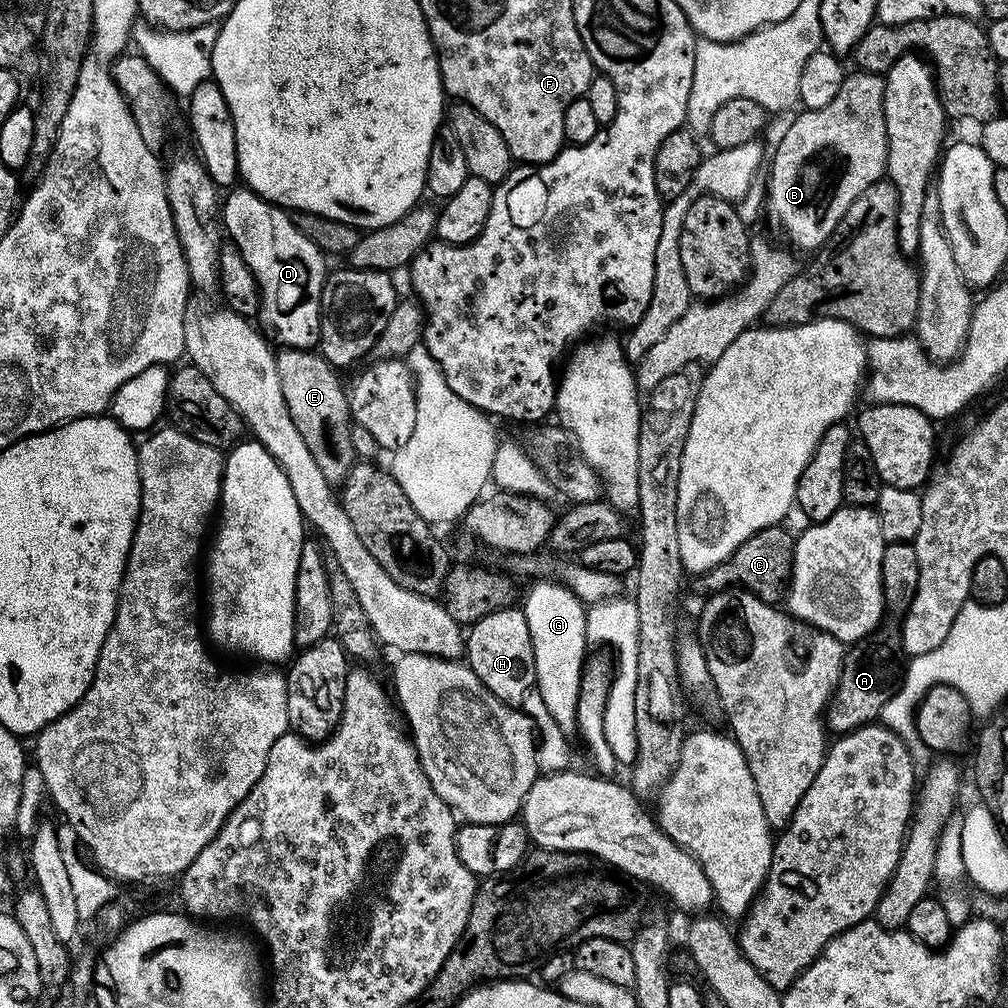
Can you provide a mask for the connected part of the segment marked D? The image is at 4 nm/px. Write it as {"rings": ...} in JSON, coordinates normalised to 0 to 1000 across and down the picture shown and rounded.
{"rings":[[[234,185],[220,198],[220,226],[225,237],[240,248],[244,264],[252,268],[258,285],[257,328],[263,337],[278,345],[310,345],[317,335],[317,297],[323,277],[322,251],[318,250],[291,220],[289,213],[276,202],[261,198],[245,185]]]}

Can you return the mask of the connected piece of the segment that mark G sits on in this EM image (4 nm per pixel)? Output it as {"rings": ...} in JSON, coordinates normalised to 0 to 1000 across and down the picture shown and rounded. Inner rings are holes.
{"rings":[[[536,573],[531,576],[532,579],[524,587],[524,592],[521,593],[520,599],[518,595],[518,606],[522,613],[522,621],[526,621],[526,637],[530,641],[530,665],[532,666],[532,682],[531,686],[538,688],[538,696],[542,696],[542,704],[546,704],[546,712],[550,712],[550,716],[554,716],[556,723],[561,728],[567,728],[571,726],[571,705],[573,704],[573,688],[575,688],[575,670],[579,667],[581,658],[581,650],[579,646],[585,643],[585,636],[583,633],[583,612],[584,608],[581,606],[581,599],[571,592],[566,584],[560,581],[560,579],[553,577],[548,573]]]}

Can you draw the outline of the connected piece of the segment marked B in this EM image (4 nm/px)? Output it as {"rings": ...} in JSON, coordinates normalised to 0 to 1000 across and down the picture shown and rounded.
{"rings":[[[842,70],[835,81],[835,89],[831,89],[831,93],[827,93],[823,102],[814,107],[795,110],[795,112],[795,115],[792,115],[792,113],[786,115],[784,129],[780,129],[776,141],[769,144],[767,151],[770,152],[767,155],[765,152],[764,163],[766,159],[766,168],[762,171],[762,187],[760,186],[760,214],[763,214],[782,233],[782,238],[787,242],[787,244],[785,243],[787,247],[806,246],[805,248],[813,248],[828,232],[831,220],[835,220],[835,216],[839,212],[839,208],[843,208],[847,196],[851,196],[851,192],[855,192],[855,188],[867,185],[867,181],[871,181],[878,174],[881,138],[879,137],[879,117],[877,116],[877,76],[872,71]]]}

